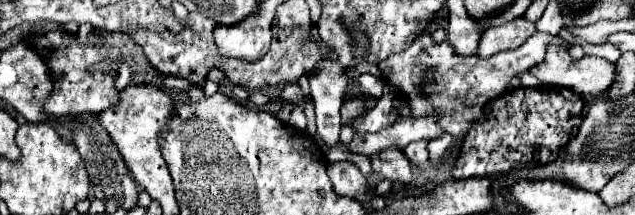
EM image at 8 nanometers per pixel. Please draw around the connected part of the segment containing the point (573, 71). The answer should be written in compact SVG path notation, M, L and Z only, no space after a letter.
M551 45L551 49L547 49L547 57L539 65L533 65L529 69L529 73L533 77L537 77L543 85L567 87L583 97L595 97L595 95L603 93L605 89L609 89L609 85L613 83L613 71L615 71L615 65L609 63L607 59L591 57L591 55L585 55L581 59L573 59L567 55L565 49L555 49L555 45Z

